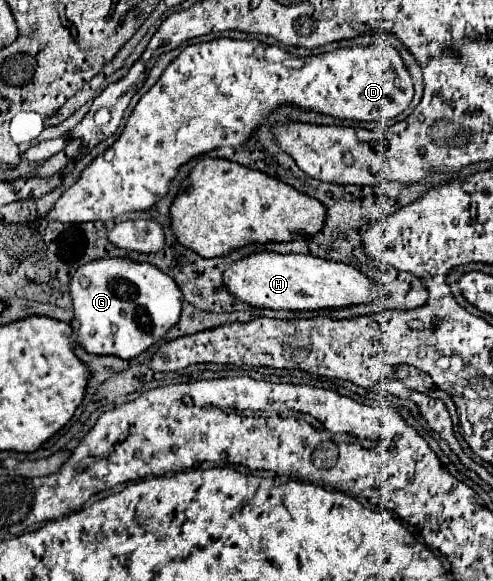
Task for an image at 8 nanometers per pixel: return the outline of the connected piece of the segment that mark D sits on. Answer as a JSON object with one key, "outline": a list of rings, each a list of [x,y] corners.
{"outline":[[[219,38],[191,44],[167,66],[157,84],[145,96],[141,96],[127,120],[123,134],[113,144],[113,160],[107,162],[103,156],[95,158],[91,166],[85,168],[81,178],[63,192],[53,210],[47,214],[47,220],[107,222],[127,212],[147,210],[169,192],[171,180],[185,162],[215,148],[241,148],[263,124],[263,120],[287,104],[293,104],[299,110],[313,110],[343,120],[383,122],[405,112],[411,100],[413,80],[399,52],[387,44],[371,44],[367,48],[337,48],[327,54],[305,58],[295,58],[277,46],[267,46],[259,40]]]}

